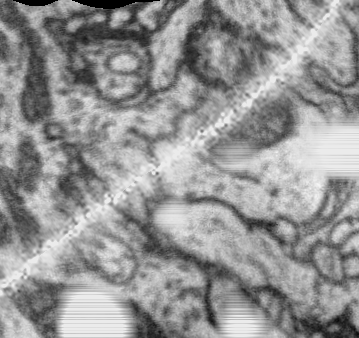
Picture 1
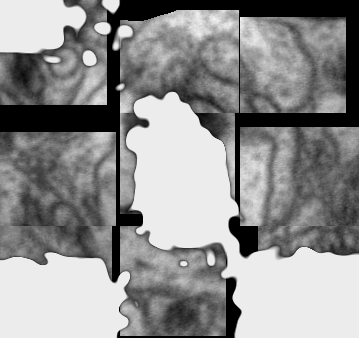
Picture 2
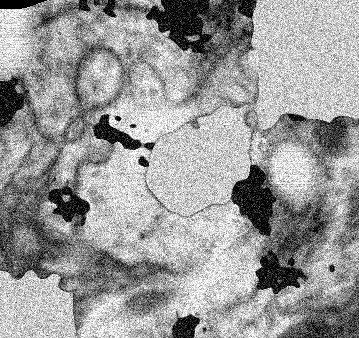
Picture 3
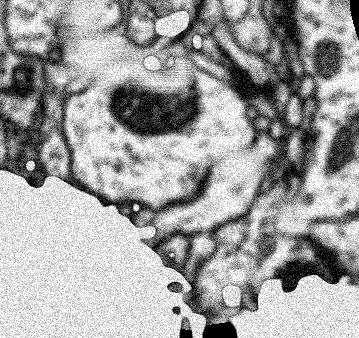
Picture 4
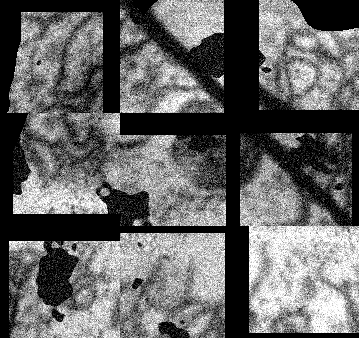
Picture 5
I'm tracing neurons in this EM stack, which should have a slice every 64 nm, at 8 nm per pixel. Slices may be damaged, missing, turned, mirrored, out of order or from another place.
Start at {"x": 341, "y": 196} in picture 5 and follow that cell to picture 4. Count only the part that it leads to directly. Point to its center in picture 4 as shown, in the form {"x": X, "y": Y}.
{"x": 292, "y": 112}

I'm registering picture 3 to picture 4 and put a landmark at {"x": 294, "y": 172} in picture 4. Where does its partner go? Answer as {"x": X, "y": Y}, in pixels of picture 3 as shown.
{"x": 299, "y": 252}

